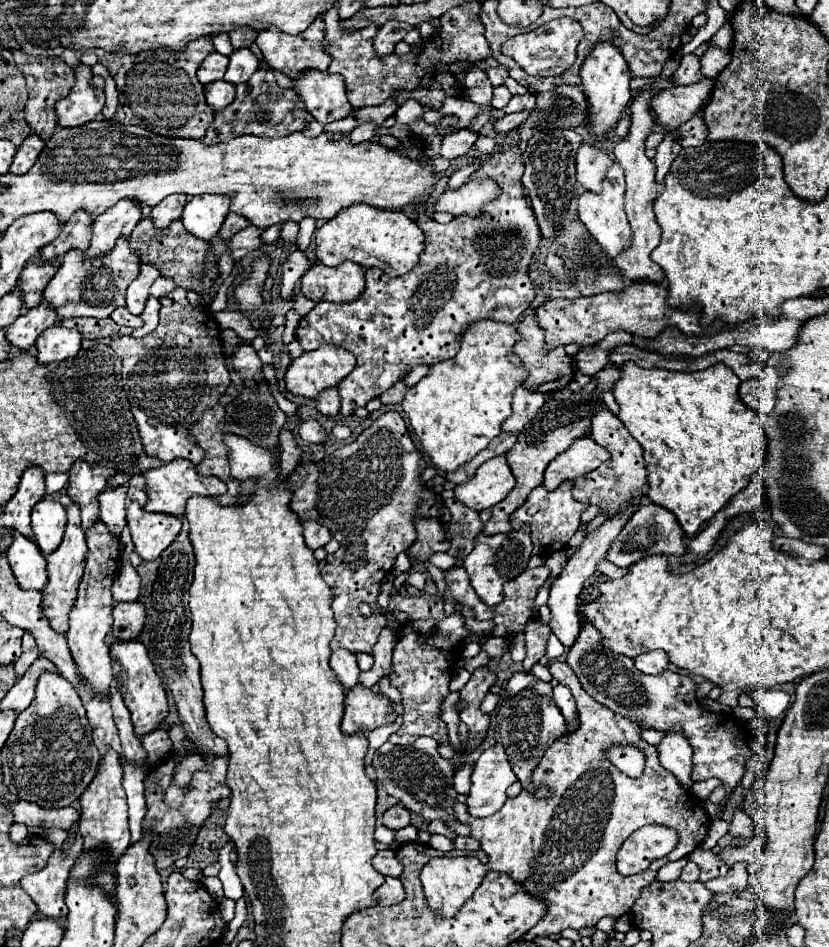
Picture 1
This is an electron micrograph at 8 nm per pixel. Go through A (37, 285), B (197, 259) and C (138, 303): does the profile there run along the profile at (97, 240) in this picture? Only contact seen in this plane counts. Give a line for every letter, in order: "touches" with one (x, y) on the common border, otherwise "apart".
A: apart
B: touches (134, 228)
C: apart

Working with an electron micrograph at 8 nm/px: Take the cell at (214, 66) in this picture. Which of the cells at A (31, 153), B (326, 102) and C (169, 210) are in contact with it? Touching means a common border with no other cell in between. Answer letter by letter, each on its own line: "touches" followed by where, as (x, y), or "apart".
A: apart
B: apart
C: apart

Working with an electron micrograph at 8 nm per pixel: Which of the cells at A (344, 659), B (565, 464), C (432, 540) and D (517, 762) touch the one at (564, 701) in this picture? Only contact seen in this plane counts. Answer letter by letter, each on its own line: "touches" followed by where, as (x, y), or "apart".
A: apart
B: apart
C: apart
D: touches (558, 708)

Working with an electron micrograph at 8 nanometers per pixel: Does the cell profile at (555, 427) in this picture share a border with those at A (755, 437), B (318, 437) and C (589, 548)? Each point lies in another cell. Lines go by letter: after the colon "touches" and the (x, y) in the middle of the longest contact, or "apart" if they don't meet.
A: touches (618, 380)
B: apart
C: apart

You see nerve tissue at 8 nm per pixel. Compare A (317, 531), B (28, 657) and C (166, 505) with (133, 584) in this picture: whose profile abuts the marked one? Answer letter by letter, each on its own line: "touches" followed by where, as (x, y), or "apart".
A: apart
B: apart
C: apart

